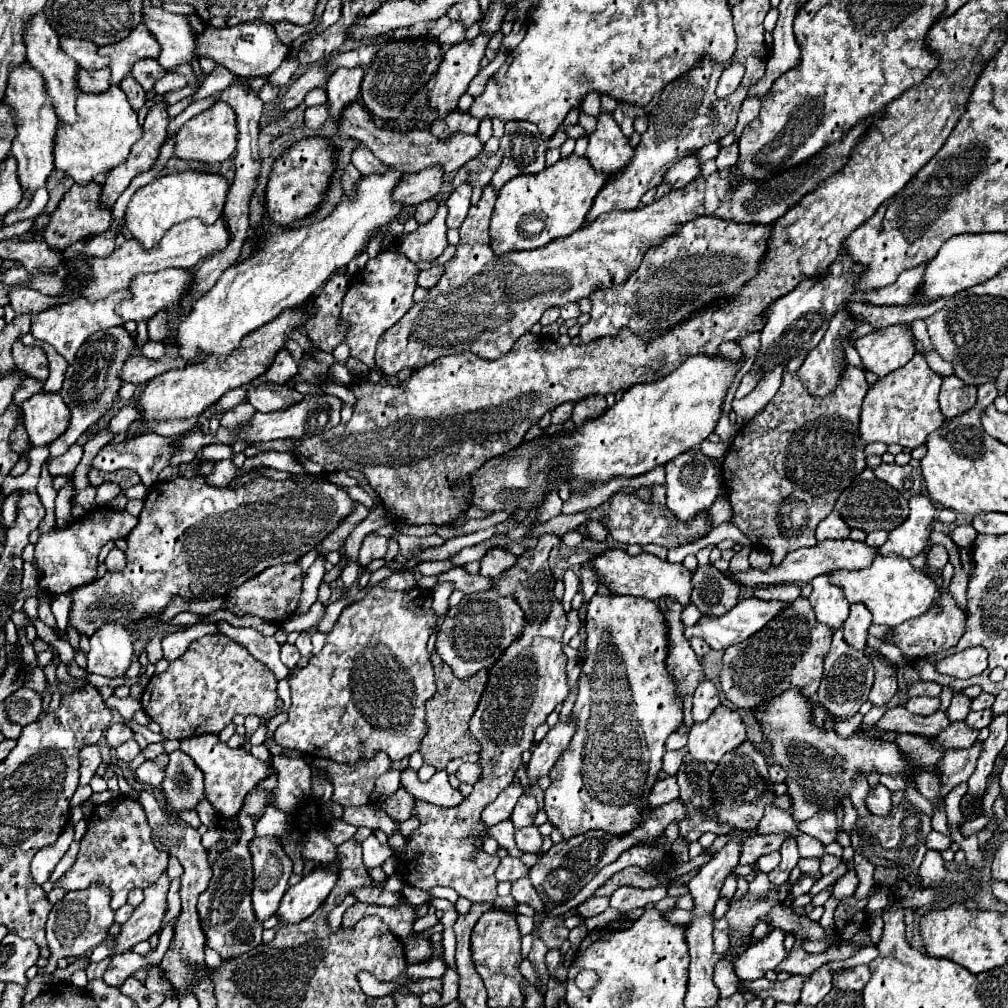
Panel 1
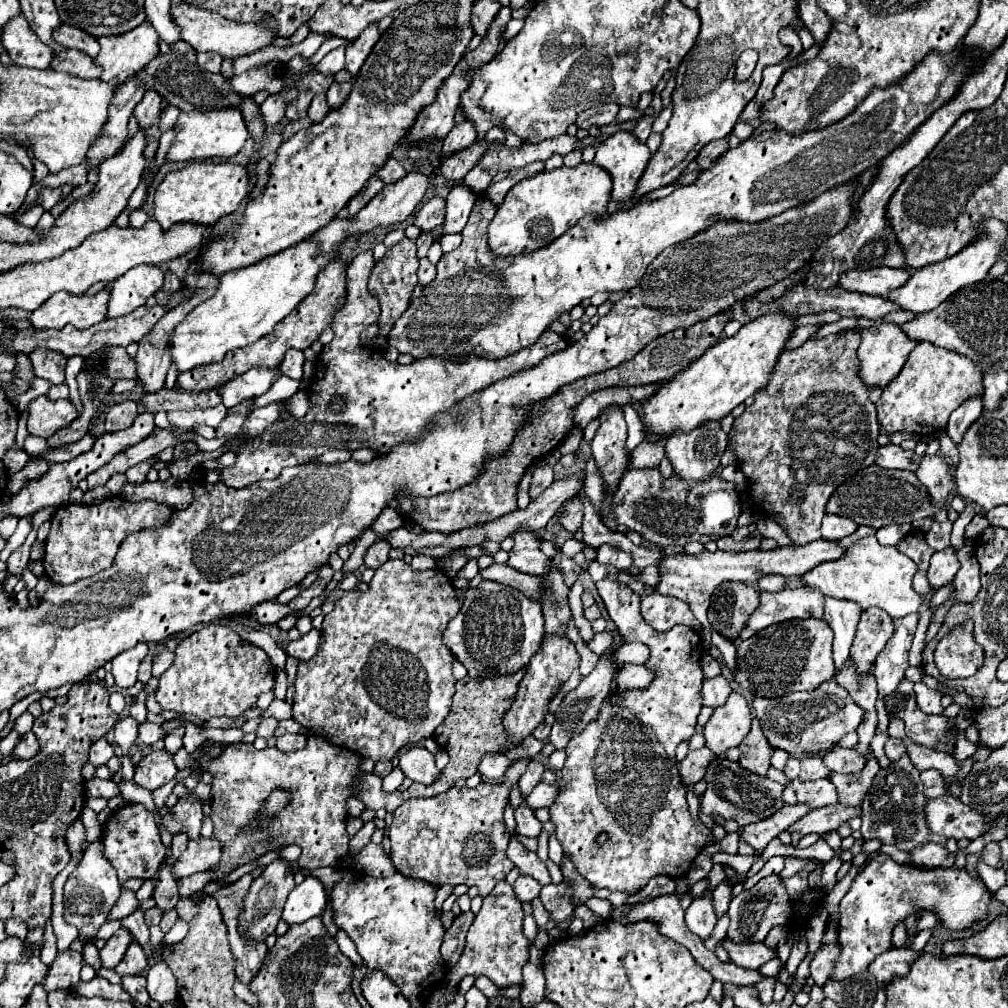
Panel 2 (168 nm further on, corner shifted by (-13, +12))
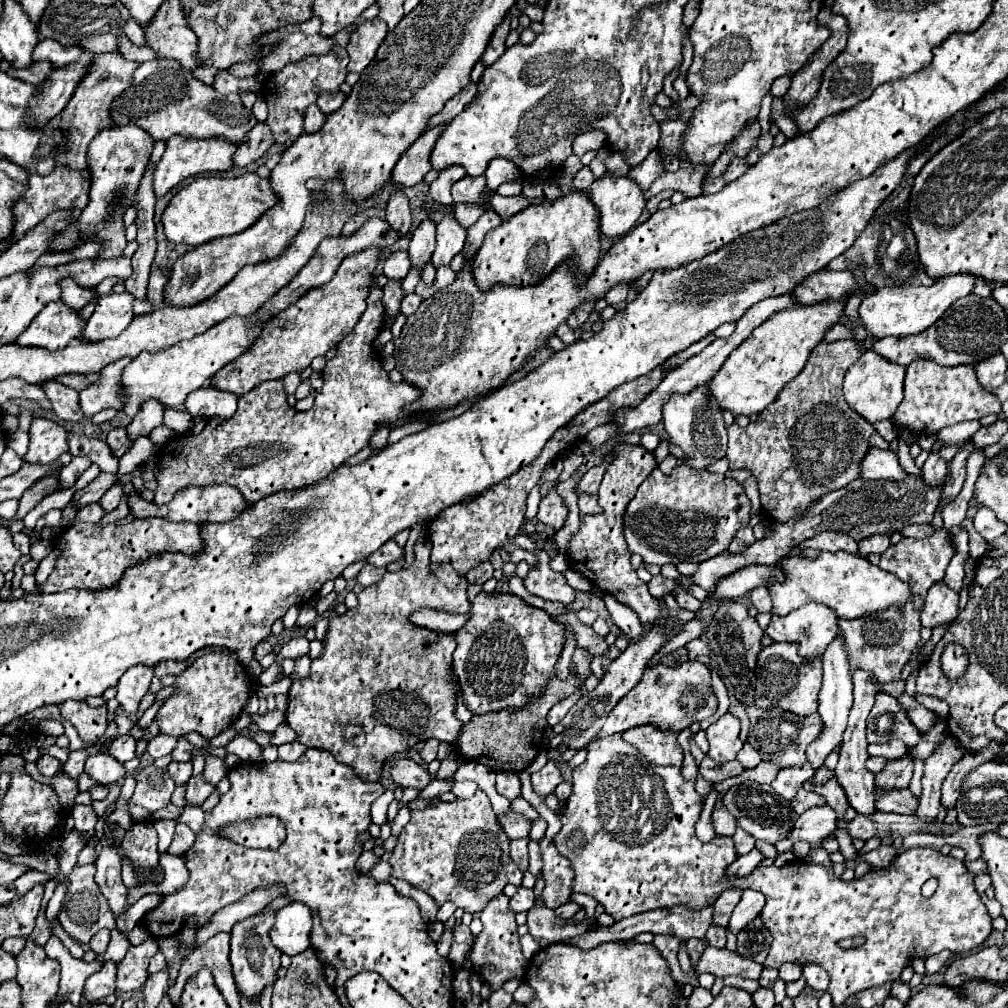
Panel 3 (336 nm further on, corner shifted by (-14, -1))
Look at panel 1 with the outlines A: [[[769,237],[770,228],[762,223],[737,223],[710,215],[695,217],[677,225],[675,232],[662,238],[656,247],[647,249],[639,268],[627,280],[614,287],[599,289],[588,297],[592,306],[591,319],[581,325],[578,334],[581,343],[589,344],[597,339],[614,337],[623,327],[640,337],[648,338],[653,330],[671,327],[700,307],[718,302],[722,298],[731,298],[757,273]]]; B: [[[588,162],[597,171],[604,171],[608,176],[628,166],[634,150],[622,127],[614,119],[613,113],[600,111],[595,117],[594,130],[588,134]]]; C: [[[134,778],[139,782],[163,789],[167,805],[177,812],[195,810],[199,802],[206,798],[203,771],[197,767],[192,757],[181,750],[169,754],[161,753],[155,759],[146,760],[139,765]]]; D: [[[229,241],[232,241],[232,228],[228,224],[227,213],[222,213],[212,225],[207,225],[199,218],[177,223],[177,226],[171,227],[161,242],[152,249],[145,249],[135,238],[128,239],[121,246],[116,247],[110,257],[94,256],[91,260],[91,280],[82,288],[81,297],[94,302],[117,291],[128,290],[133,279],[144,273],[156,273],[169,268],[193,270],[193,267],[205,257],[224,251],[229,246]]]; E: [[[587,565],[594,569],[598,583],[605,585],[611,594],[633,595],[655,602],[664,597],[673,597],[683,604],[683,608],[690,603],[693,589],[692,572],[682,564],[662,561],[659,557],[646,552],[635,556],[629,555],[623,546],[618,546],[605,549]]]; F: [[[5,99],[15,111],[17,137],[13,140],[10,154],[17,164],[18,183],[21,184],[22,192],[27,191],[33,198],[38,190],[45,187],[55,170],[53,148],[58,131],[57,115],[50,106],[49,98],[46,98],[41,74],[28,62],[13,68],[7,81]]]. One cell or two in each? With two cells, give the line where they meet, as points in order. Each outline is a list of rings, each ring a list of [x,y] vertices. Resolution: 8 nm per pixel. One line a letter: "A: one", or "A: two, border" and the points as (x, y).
A: one
B: one
C: two, border (168, 754), (164, 771), (160, 787)
D: one
E: one
F: one

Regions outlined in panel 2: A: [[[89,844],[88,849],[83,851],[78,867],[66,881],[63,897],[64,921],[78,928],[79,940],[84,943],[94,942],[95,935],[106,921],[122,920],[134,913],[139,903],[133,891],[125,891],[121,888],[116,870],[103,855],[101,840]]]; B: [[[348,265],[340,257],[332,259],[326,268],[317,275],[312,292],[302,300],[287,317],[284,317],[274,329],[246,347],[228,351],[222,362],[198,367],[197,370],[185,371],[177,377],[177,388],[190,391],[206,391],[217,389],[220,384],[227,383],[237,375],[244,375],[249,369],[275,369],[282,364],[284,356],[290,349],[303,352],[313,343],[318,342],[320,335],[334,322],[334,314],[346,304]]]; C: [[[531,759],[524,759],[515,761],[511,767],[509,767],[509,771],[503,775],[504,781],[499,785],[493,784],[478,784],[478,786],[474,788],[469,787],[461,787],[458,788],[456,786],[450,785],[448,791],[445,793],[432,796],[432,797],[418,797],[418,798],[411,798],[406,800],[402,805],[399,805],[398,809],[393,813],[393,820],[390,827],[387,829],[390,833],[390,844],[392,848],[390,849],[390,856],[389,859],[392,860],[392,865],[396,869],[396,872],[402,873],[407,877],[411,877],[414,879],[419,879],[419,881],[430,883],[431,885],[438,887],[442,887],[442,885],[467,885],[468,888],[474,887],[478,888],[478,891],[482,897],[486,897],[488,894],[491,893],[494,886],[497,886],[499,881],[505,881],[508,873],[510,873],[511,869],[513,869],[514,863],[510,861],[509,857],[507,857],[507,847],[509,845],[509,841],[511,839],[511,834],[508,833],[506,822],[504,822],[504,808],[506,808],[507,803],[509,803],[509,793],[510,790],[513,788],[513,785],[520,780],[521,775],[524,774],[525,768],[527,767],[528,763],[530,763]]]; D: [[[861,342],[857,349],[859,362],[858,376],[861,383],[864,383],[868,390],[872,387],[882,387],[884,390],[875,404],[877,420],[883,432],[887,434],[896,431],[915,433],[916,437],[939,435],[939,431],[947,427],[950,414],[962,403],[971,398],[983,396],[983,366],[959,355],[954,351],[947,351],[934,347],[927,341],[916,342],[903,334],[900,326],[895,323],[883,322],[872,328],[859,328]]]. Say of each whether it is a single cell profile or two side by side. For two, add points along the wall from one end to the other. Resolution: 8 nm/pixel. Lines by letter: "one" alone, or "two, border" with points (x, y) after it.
A: two, border (122, 889), (117, 900), (106, 915), (107, 920)
B: one
C: one
D: two, border (917, 342), (909, 352), (899, 373), (883, 388)

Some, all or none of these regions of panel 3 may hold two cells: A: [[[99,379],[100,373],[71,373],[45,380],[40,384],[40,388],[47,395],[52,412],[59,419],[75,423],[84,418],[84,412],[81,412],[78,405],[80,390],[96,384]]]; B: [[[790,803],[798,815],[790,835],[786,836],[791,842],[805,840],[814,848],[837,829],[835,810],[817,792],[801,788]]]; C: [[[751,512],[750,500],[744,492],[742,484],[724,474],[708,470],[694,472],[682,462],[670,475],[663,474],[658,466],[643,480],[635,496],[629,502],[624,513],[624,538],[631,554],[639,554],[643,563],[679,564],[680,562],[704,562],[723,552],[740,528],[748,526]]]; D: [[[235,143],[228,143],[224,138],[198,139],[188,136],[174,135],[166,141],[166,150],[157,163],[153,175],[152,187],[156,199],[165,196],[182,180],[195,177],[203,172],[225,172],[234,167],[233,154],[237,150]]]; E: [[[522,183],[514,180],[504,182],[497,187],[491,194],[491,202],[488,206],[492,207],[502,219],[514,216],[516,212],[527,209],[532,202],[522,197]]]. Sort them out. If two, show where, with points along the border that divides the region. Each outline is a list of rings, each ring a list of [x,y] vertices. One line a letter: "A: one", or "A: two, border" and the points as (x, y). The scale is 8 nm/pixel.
A: two, border (55, 379), (73, 387), (79, 393)
B: two, border (826, 805), (811, 807), (798, 815)
C: one
D: one
E: two, border (494, 190), (506, 196), (520, 195)

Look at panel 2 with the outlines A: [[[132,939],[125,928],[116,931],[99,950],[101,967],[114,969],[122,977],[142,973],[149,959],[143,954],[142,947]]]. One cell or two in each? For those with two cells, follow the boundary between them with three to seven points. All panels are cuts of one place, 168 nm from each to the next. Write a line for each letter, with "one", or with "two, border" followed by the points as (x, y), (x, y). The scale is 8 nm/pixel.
A: two, border (133, 941), (125, 949), (121, 959), (114, 968)

